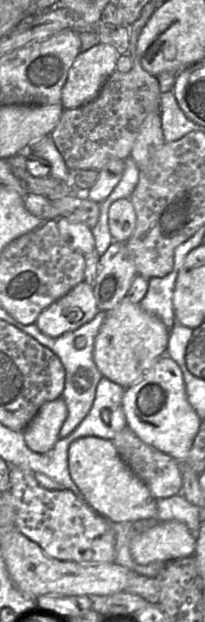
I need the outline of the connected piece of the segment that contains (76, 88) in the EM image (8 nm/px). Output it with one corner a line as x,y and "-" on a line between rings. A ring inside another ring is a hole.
104,43
80,52
62,89
62,107
80,108
93,101
104,82
116,70
118,57
117,50

